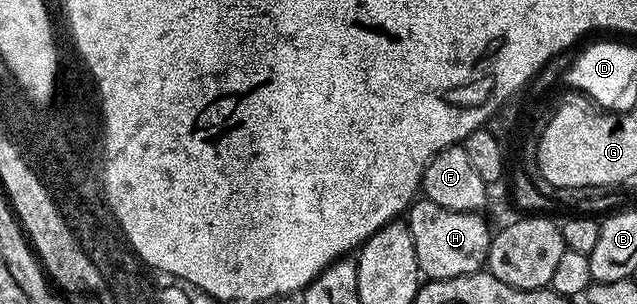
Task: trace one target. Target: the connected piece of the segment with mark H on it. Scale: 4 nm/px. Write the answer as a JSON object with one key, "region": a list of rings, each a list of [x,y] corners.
{"region":[[[425,197],[411,203],[408,208],[408,222],[412,245],[416,245],[419,272],[427,280],[433,281],[471,275],[483,270],[490,248],[492,227],[489,227],[482,217],[473,211],[444,209]]]}

